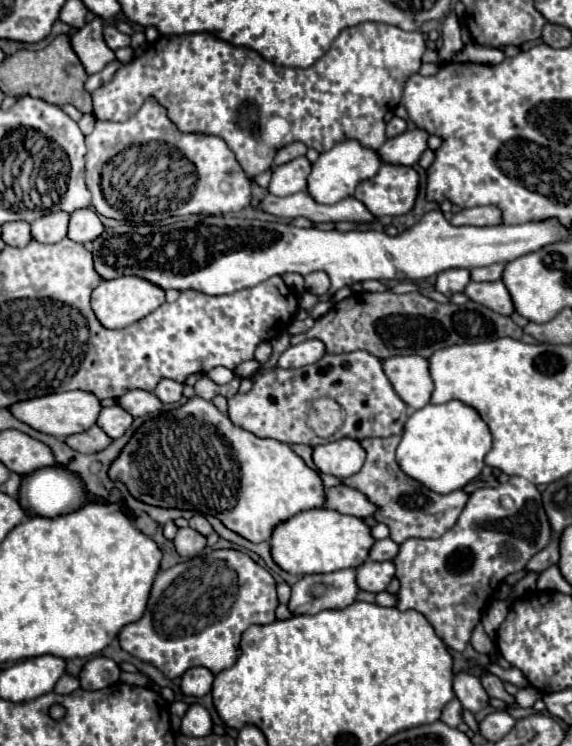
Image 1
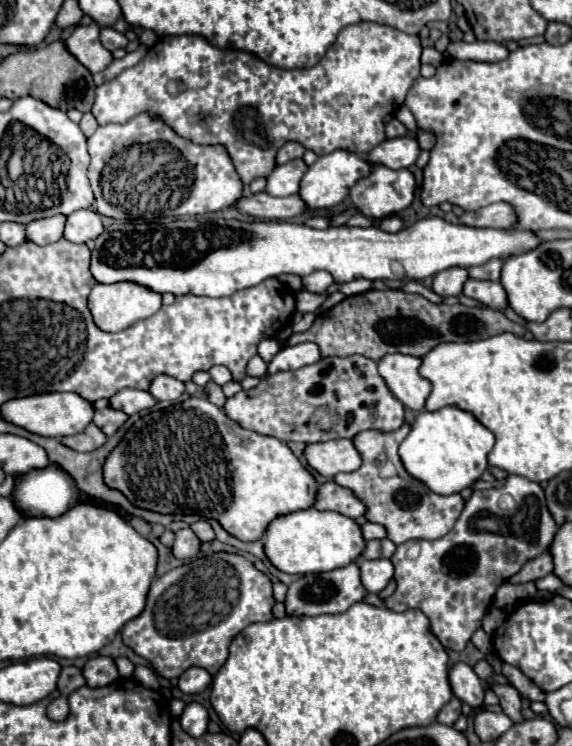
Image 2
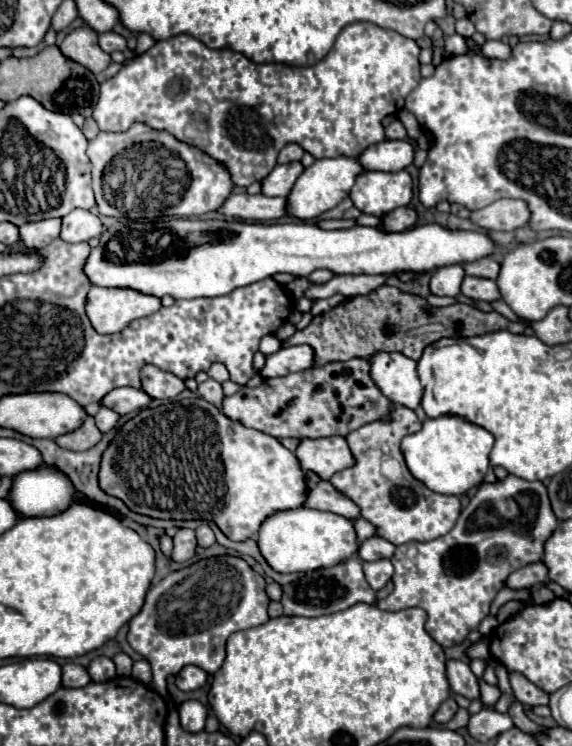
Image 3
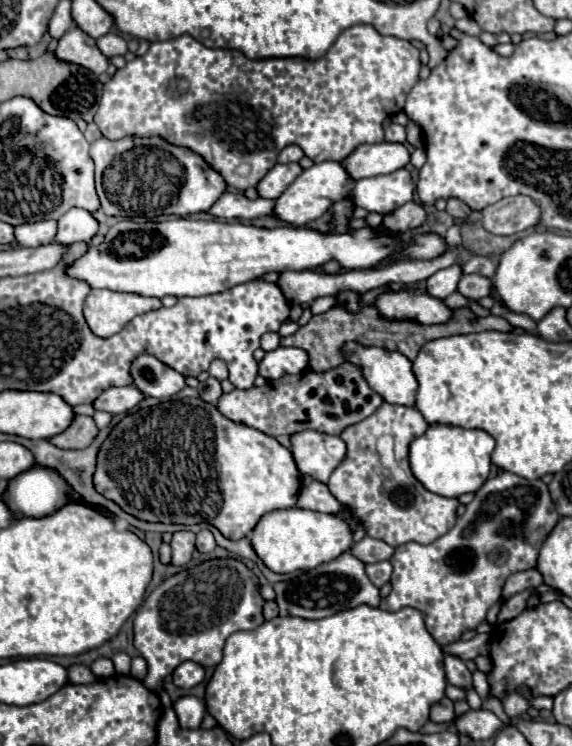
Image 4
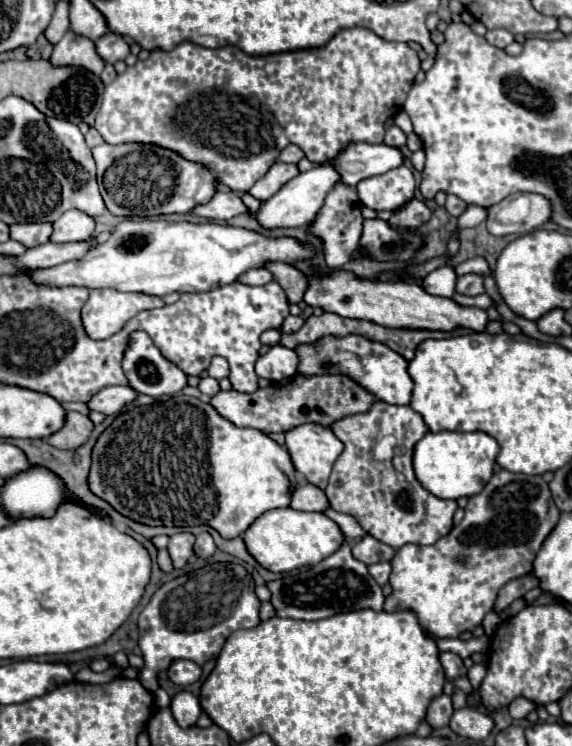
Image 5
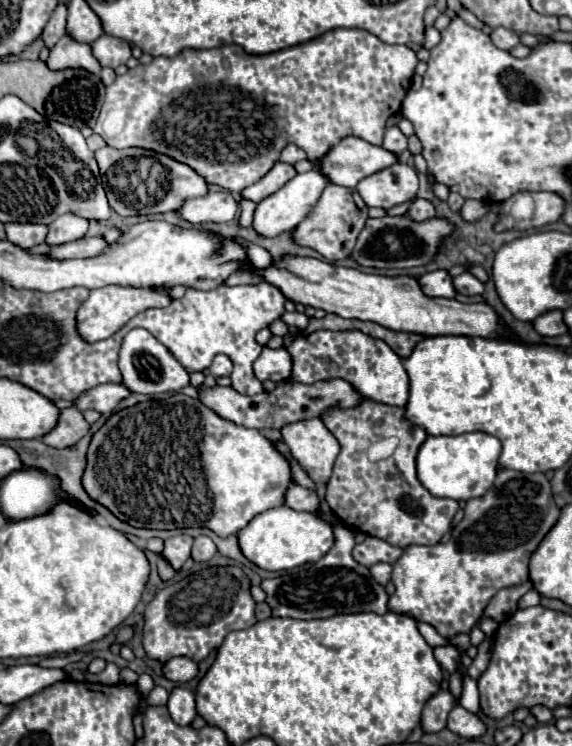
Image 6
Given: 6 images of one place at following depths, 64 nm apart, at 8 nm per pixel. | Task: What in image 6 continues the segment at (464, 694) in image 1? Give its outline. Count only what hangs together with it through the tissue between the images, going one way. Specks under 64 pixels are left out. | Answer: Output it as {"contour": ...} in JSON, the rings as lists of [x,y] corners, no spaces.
{"contour":[[[438,646],[438,648],[434,648],[434,654],[436,654],[436,660],[440,662],[440,666],[448,674],[458,670],[458,666],[460,666],[460,652],[454,646]]]}

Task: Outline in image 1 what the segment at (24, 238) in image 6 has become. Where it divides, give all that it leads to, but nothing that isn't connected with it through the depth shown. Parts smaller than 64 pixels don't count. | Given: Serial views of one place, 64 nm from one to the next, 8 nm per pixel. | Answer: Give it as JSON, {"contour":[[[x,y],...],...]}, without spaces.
{"contour":[[[54,212],[52,216],[42,216],[32,222],[32,238],[42,244],[56,244],[66,238],[68,212]]]}

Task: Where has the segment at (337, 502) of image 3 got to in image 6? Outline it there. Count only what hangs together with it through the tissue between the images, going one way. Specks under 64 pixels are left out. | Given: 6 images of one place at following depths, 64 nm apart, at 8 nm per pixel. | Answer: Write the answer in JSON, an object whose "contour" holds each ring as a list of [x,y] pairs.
{"contour":[[[292,484],[288,494],[286,494],[286,506],[290,506],[292,510],[304,510],[304,512],[318,512],[320,510],[320,496],[310,490],[304,488],[300,484]]]}

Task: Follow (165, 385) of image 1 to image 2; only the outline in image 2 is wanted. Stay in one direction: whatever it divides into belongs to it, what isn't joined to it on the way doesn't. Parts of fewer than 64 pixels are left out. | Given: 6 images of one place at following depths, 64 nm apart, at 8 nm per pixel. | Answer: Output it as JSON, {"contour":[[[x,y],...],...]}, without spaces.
{"contour":[[[158,376],[158,378],[154,378],[148,392],[158,401],[172,402],[184,394],[184,384],[172,376]]]}

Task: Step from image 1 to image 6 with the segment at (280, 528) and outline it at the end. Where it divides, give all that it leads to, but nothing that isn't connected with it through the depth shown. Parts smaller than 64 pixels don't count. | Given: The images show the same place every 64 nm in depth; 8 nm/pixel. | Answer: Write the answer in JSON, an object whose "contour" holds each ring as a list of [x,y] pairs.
{"contour":[[[278,506],[250,520],[248,526],[238,532],[238,540],[248,560],[264,570],[276,572],[320,560],[334,544],[334,528],[320,514],[296,512],[288,506]]]}

